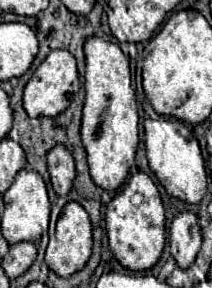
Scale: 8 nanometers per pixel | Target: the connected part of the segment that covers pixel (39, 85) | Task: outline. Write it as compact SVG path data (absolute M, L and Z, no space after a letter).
M65 49L51 51L45 61L35 69L23 91L23 109L29 117L55 117L71 103L71 97L79 91L79 75L75 57Z

